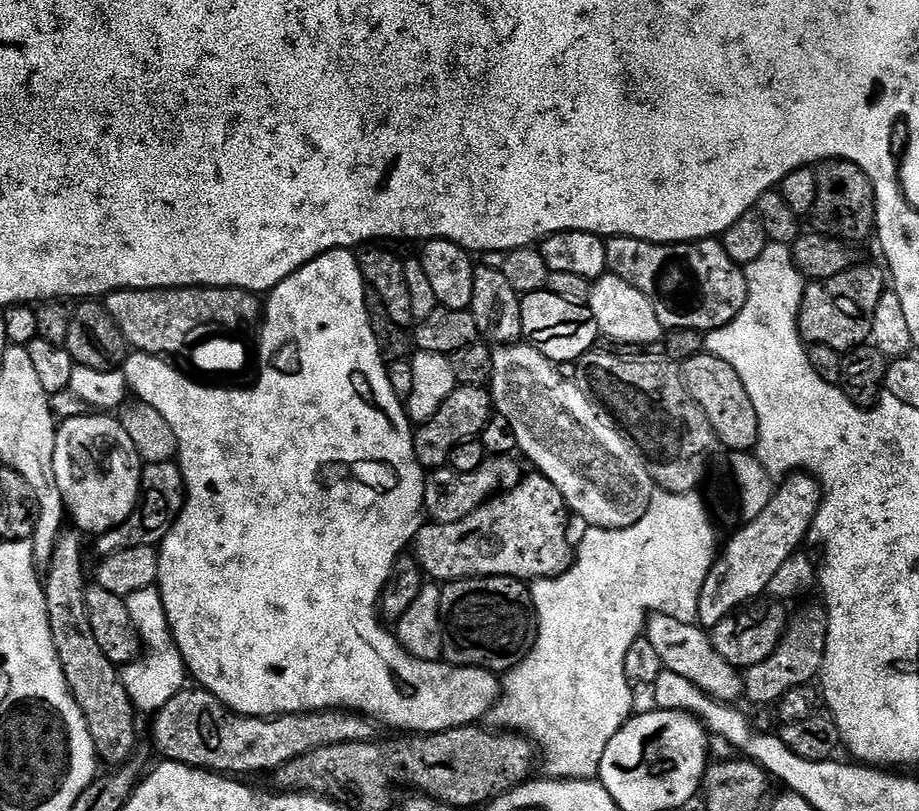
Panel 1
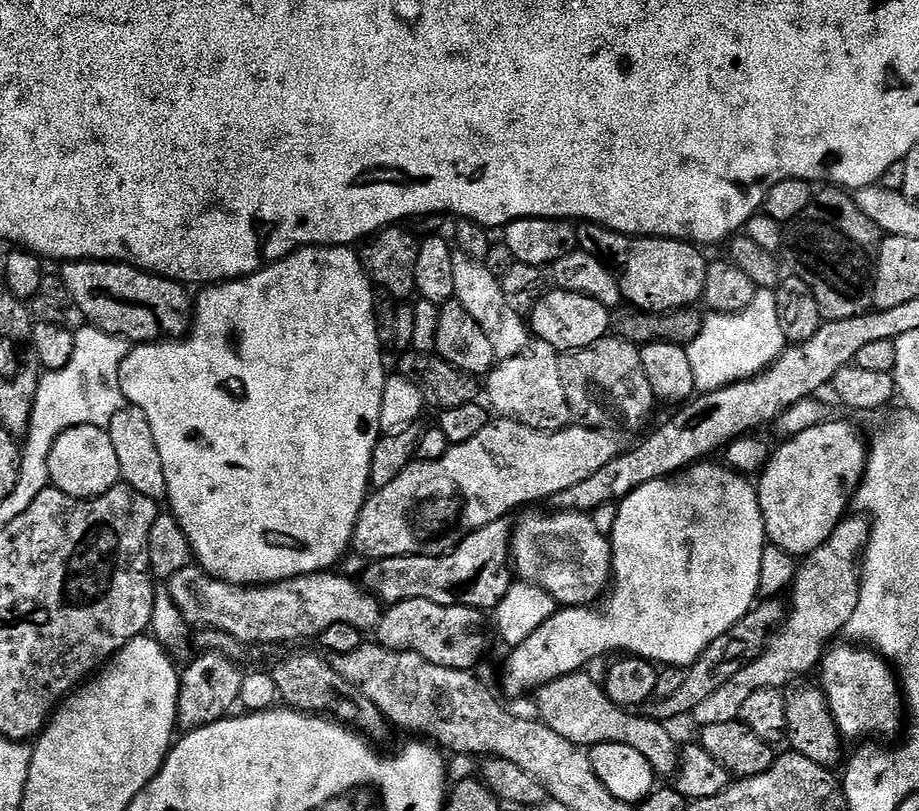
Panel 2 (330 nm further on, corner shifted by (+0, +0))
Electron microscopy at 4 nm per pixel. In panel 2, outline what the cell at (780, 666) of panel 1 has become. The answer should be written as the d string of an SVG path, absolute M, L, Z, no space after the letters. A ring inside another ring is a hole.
M852 514L841 520L840 525L830 534L830 538L818 550L814 550L808 556L799 561L796 570L796 582L790 589L790 611L788 620L784 623L784 628L772 639L772 645L766 649L750 666L738 670L726 686L714 690L710 698L704 699L698 706L694 706L690 720L696 726L705 728L714 726L721 722L734 722L740 719L742 706L750 698L750 694L755 694L757 690L767 688L783 689L797 678L804 678L809 675L808 671L815 669L823 661L824 653L828 651L832 640L837 635L843 633L845 626L850 622L854 610L858 607L860 597L860 582L862 579L862 557L864 556L870 535L870 524L861 515Z

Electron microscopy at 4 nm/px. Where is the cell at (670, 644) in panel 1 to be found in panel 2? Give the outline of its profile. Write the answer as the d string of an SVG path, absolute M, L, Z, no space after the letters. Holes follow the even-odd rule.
M556 510L551 514L553 516L528 516L517 528L515 525L510 536L510 560L515 575L523 583L535 584L543 592L549 592L557 605L595 605L595 600L599 601L605 595L612 579L612 545L609 537L598 530L591 515L567 510Z

